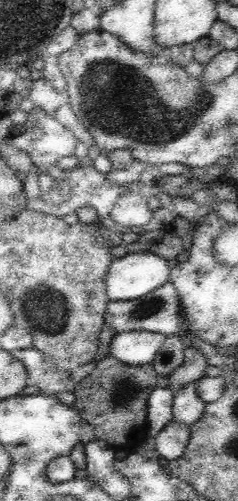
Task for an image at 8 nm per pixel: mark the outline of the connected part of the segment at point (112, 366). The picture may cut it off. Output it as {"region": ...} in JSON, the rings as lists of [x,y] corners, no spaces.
{"region":[[[102,353],[96,367],[75,385],[73,407],[83,422],[94,427],[95,439],[105,441],[114,451],[131,453],[148,438],[147,401],[152,390],[158,387],[158,376],[152,362],[130,367]]]}

